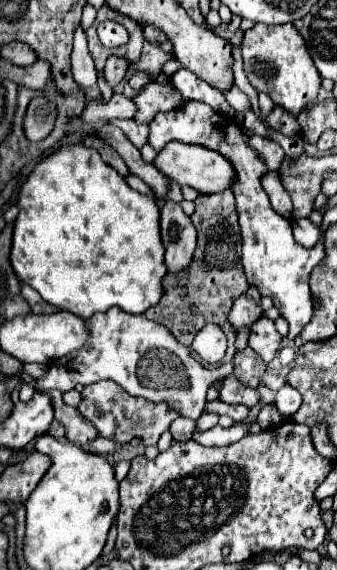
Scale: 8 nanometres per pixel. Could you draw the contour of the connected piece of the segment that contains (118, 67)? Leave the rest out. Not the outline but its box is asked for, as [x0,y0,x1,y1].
[105,57,129,87]

